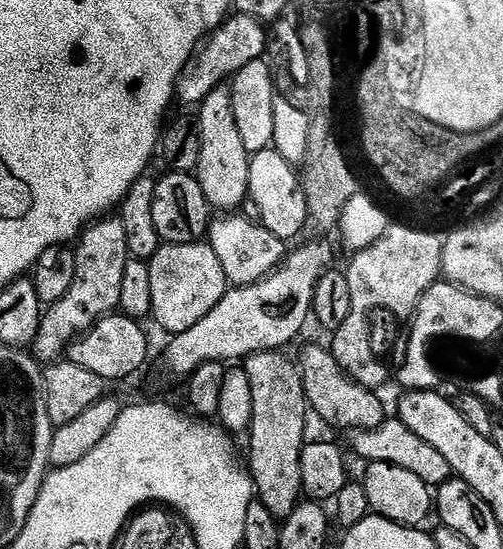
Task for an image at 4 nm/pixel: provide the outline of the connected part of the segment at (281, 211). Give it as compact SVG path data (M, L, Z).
M274 146L264 151L257 151L251 155L249 165L249 203L255 206L254 214L258 222L263 224L273 237L281 237L285 241L292 241L307 229L307 195L303 192L303 181L300 172L292 163L285 161L281 153L277 153Z

